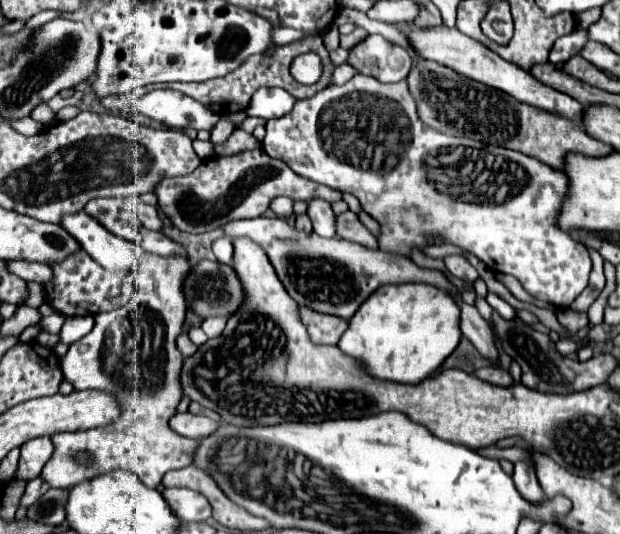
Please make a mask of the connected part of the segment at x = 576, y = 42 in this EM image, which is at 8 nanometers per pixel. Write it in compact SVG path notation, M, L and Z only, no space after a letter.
M577 29L561 39L557 39L557 43L553 45L551 53L549 53L549 61L555 63L555 65L561 65L565 63L569 57L577 55L581 51L581 47L585 47L589 41L587 37L587 29Z

